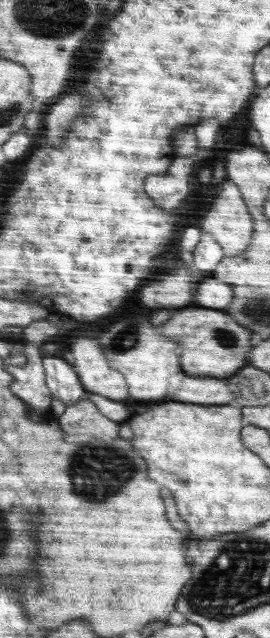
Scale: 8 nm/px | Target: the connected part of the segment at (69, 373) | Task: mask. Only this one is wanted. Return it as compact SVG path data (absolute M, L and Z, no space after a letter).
M44 354L43 367L46 370L46 384L59 402L71 406L81 400L85 390L73 365L67 363L61 355Z

